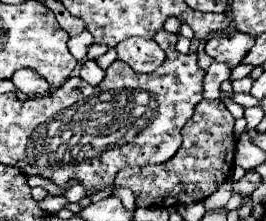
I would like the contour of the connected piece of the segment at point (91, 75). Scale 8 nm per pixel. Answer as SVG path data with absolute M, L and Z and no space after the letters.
M86 60L86 62L82 64L82 68L80 68L80 78L86 80L88 84L96 86L96 84L100 84L100 80L104 78L104 70L102 70L94 60Z

